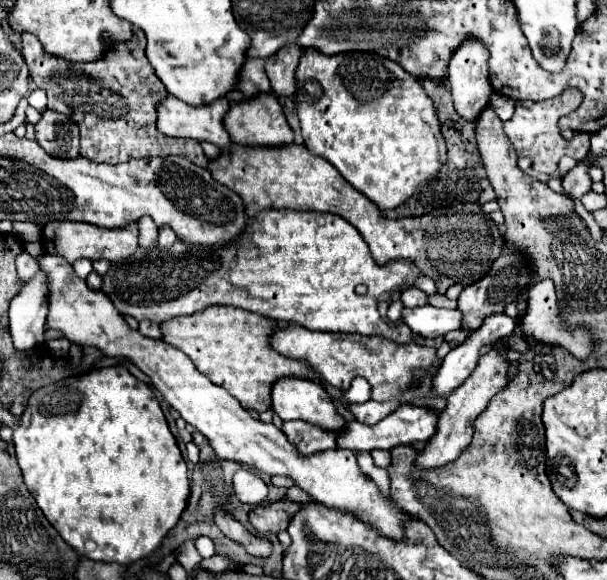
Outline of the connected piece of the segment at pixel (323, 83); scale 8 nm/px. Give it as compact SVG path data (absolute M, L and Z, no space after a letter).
M303 49L295 79L297 115L307 149L327 159L379 209L405 203L415 187L429 181L447 161L433 101L399 63L375 53L327 57Z

